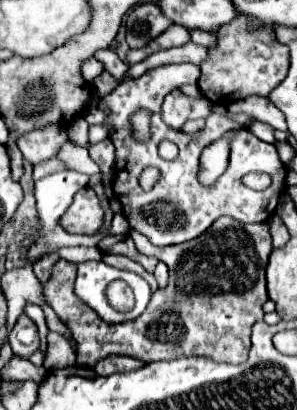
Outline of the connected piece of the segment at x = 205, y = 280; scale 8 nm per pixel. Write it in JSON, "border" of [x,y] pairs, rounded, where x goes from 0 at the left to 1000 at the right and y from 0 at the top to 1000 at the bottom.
{"border":[[[741,527],[680,576],[593,600],[519,600],[478,571],[438,566],[458,605],[545,634],[572,659],[566,707],[525,707],[498,751],[444,785],[364,790],[249,717],[256,644],[195,634],[148,693],[148,722],[263,834],[263,888],[310,898],[357,868],[444,868],[492,883],[593,878],[640,868],[714,873],[721,883],[808,888],[835,878],[842,800],[889,776],[896,644],[916,615],[909,551],[815,546]]]}

